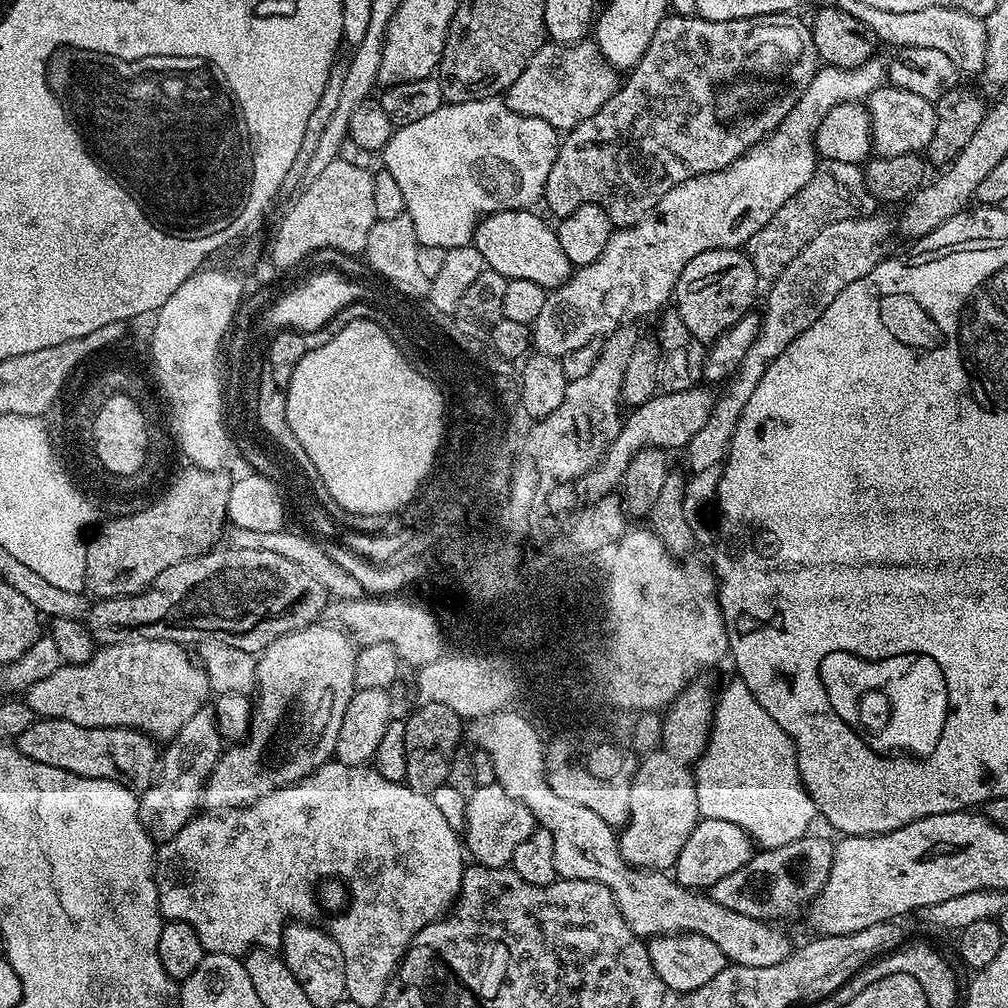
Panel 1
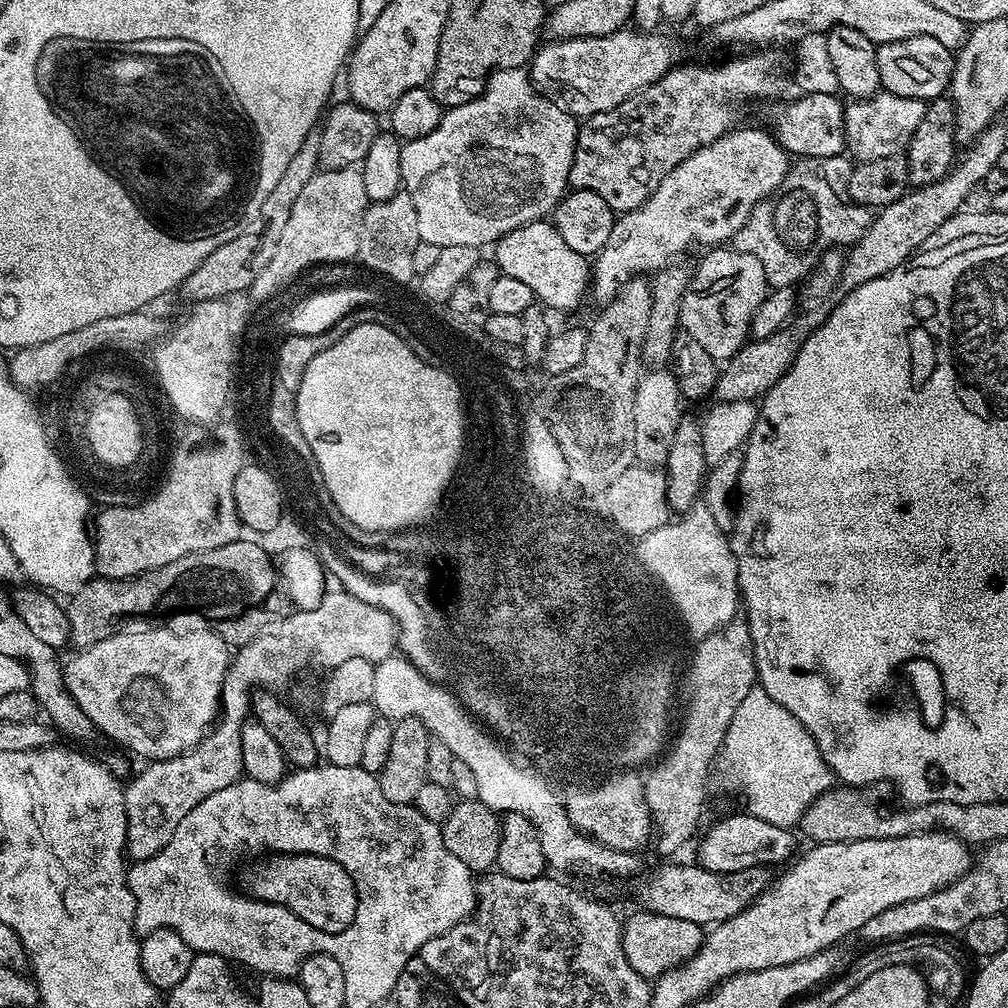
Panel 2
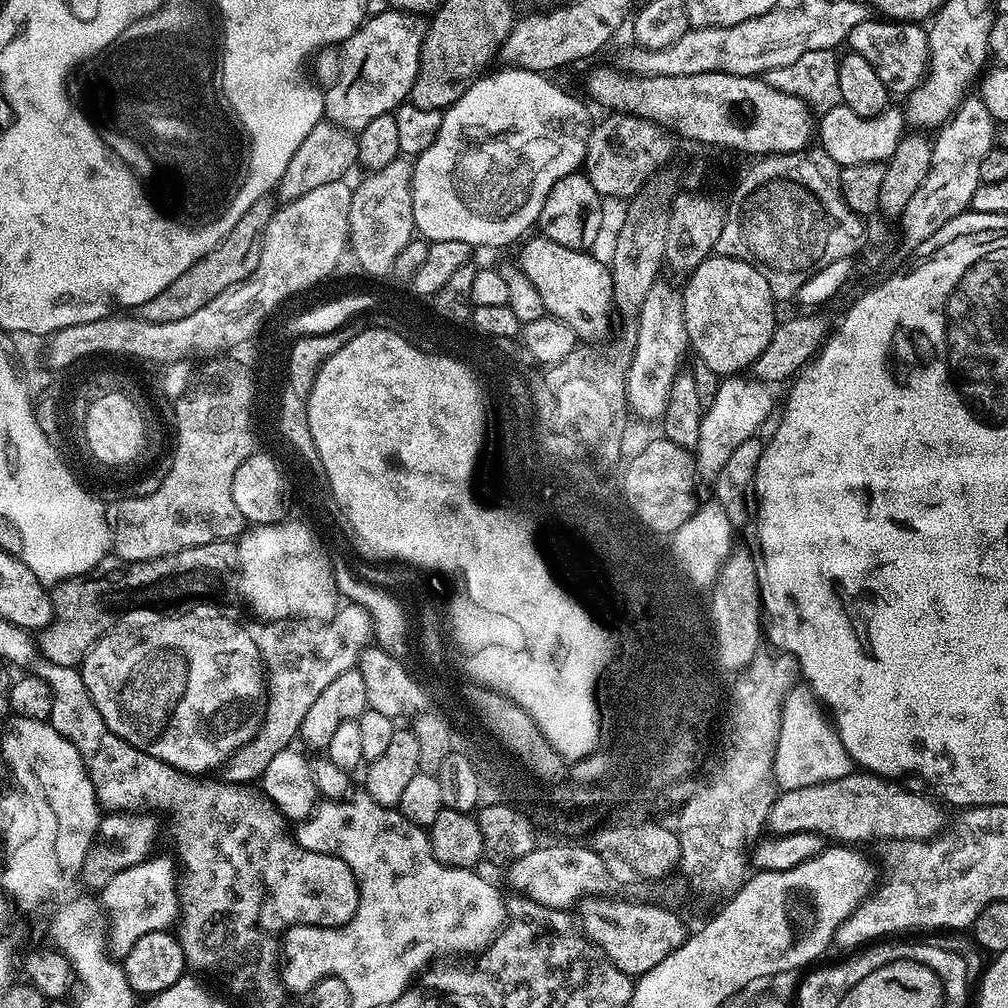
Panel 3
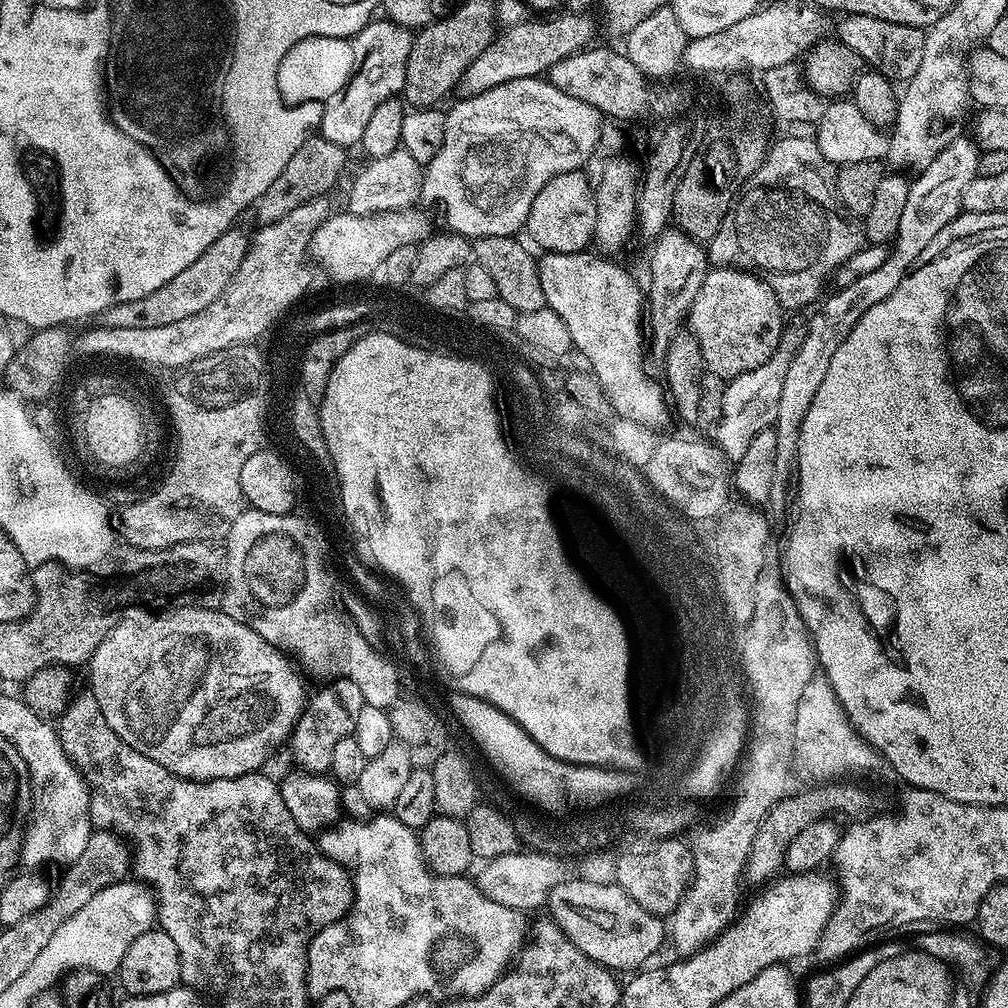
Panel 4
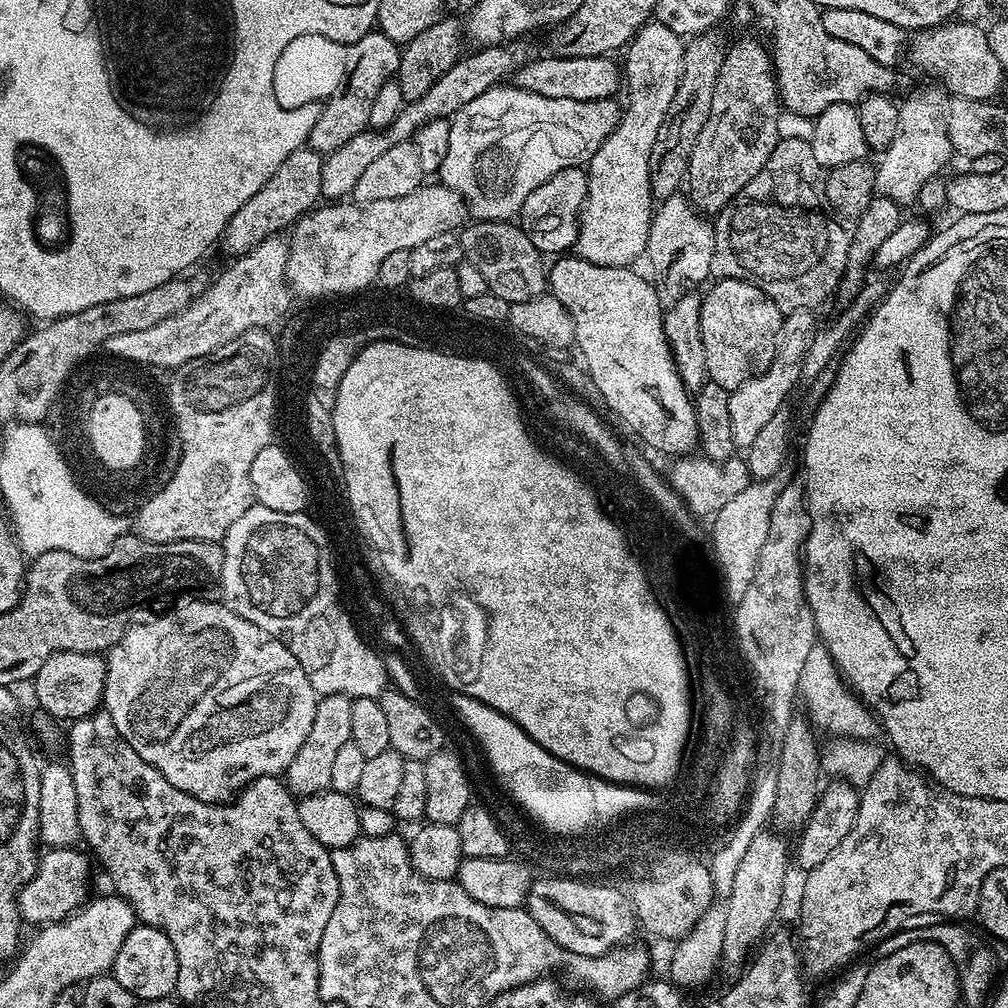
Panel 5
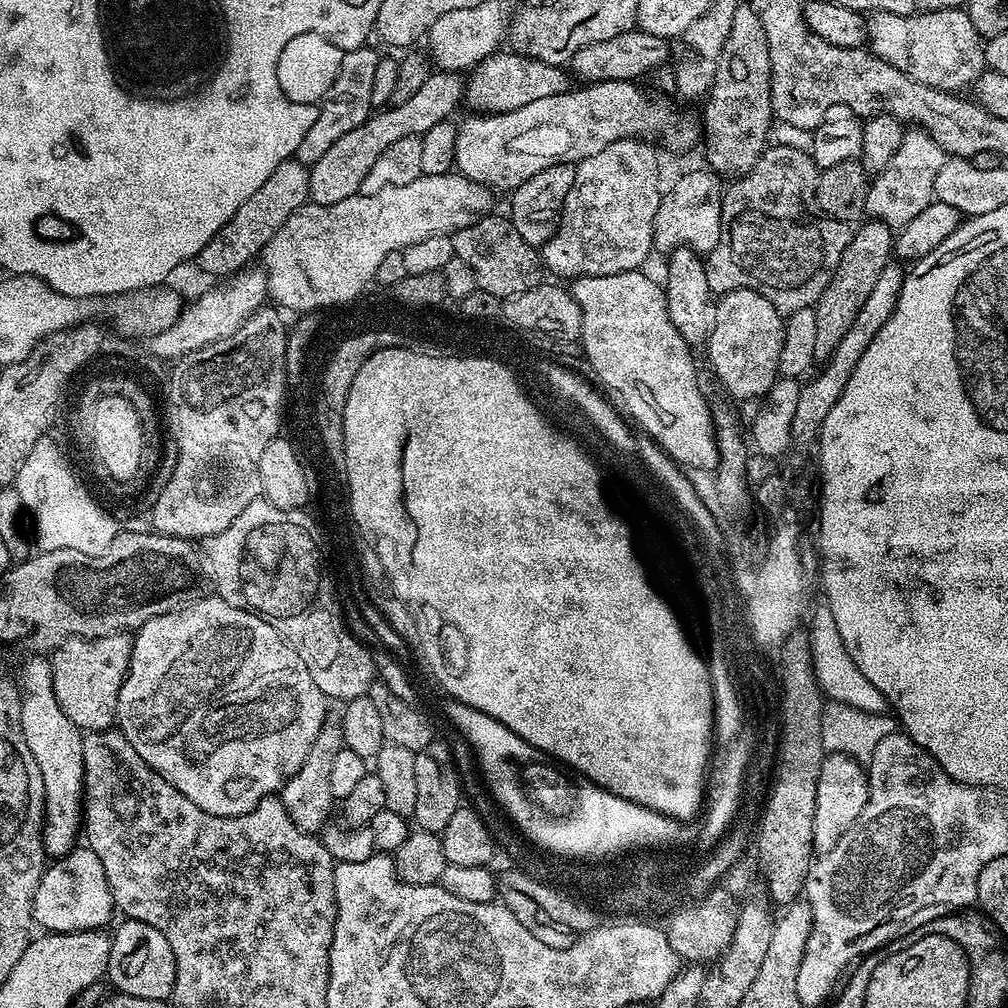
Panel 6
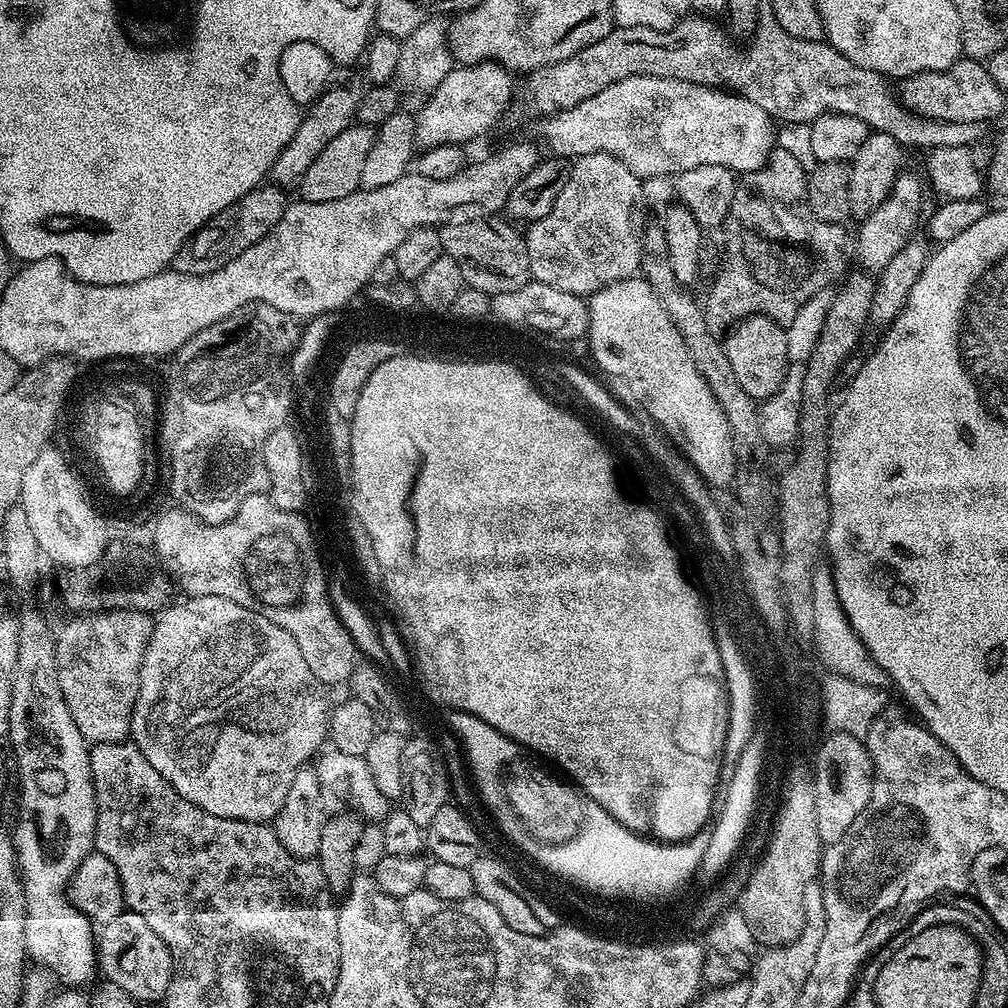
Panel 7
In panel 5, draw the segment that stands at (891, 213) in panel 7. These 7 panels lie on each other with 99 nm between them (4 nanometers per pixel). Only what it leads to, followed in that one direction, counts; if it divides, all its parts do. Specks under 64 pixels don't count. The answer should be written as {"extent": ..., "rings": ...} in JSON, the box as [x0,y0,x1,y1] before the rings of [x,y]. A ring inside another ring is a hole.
{"extent":[875,96,953,206],"rings":[[[912,96],[908,101],[900,104],[900,117],[898,118],[898,134],[894,142],[879,157],[880,164],[875,165],[876,170],[876,195],[890,198],[896,204],[907,206],[915,205],[920,199],[922,186],[926,182],[937,179],[940,171],[948,164],[948,159],[953,159],[952,143],[948,137],[948,122],[945,109],[932,96]]]}

